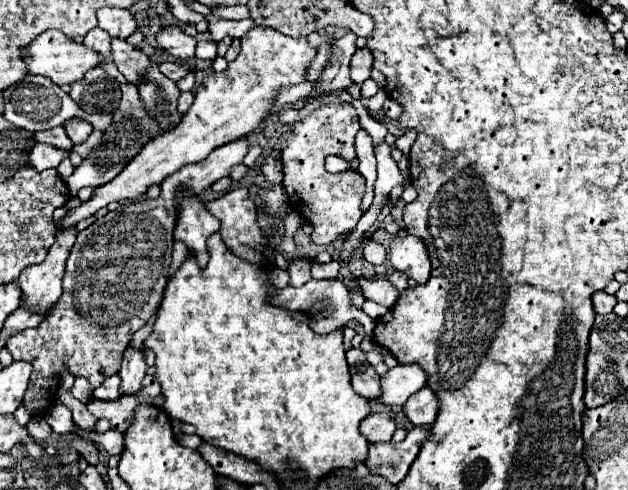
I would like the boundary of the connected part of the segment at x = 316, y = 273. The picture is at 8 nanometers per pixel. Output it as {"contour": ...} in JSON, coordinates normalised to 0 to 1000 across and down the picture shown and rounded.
{"contour":[[[494,531],[494,555],[497,555],[497,567],[510,571],[510,567],[538,567],[538,547],[541,539],[538,535],[522,535],[522,539],[506,539],[500,531]]]}

